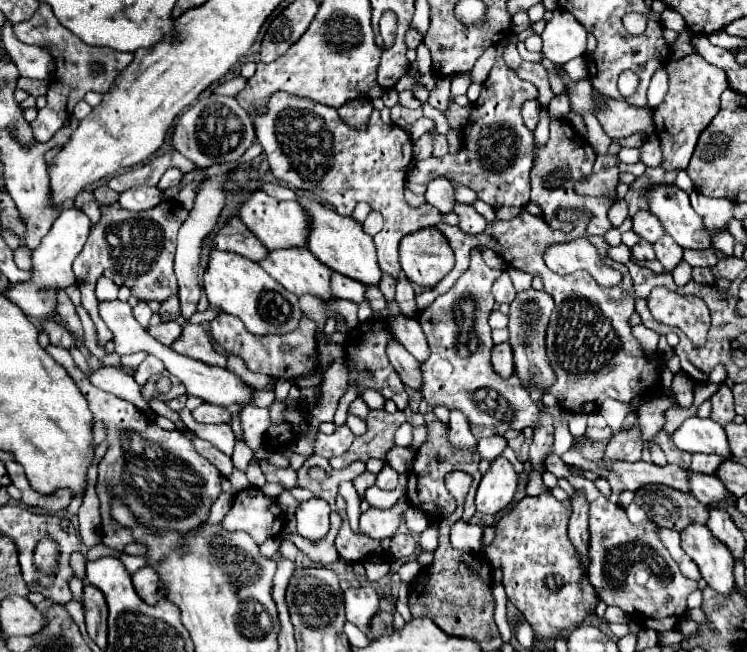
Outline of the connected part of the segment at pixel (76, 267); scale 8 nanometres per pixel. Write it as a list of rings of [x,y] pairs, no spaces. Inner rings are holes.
[[[161,201],[147,211],[129,211],[123,209],[119,203],[101,205],[101,219],[91,225],[89,239],[81,253],[73,263],[73,271],[77,277],[77,287],[81,289],[81,305],[89,311],[97,333],[99,343],[105,345],[113,335],[107,329],[105,321],[99,315],[99,299],[95,297],[93,289],[97,279],[103,271],[111,271],[117,277],[123,277],[123,285],[131,289],[135,297],[141,301],[165,301],[177,293],[177,279],[173,273],[173,257],[177,245],[177,231],[187,219],[187,209],[181,207],[177,201]]]

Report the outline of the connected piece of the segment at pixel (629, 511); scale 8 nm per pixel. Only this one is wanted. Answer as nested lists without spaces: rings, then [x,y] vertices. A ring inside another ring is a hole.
[[[631,503],[629,507],[625,509],[627,517],[631,523],[643,523],[645,519],[647,519],[647,515],[645,515],[645,511],[641,509],[641,507],[637,507],[635,503]]]

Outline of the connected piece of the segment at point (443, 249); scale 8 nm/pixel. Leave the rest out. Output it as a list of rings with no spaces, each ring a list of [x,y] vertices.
[[[425,227],[403,237],[399,263],[409,281],[419,287],[433,287],[453,269],[455,257],[443,233],[437,227]]]

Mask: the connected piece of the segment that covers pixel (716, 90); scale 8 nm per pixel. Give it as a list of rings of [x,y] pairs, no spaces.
[[[697,53],[687,55],[679,61],[671,61],[667,65],[667,73],[669,73],[669,91],[665,101],[655,109],[655,127],[663,149],[661,167],[667,171],[677,171],[689,165],[699,133],[719,113],[719,97],[727,89],[727,77],[723,69],[709,65]]]

